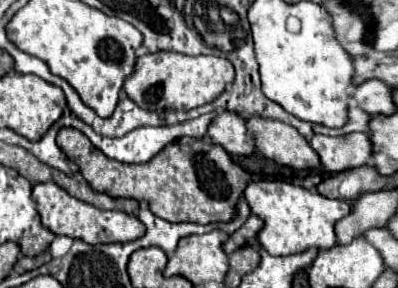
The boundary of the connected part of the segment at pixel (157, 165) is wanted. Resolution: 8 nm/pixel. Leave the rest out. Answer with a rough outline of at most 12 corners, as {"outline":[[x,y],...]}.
{"outline":[[81,131],[57,145],[95,191],[169,223],[233,219],[251,175],[181,137],[151,161],[105,157]]}

